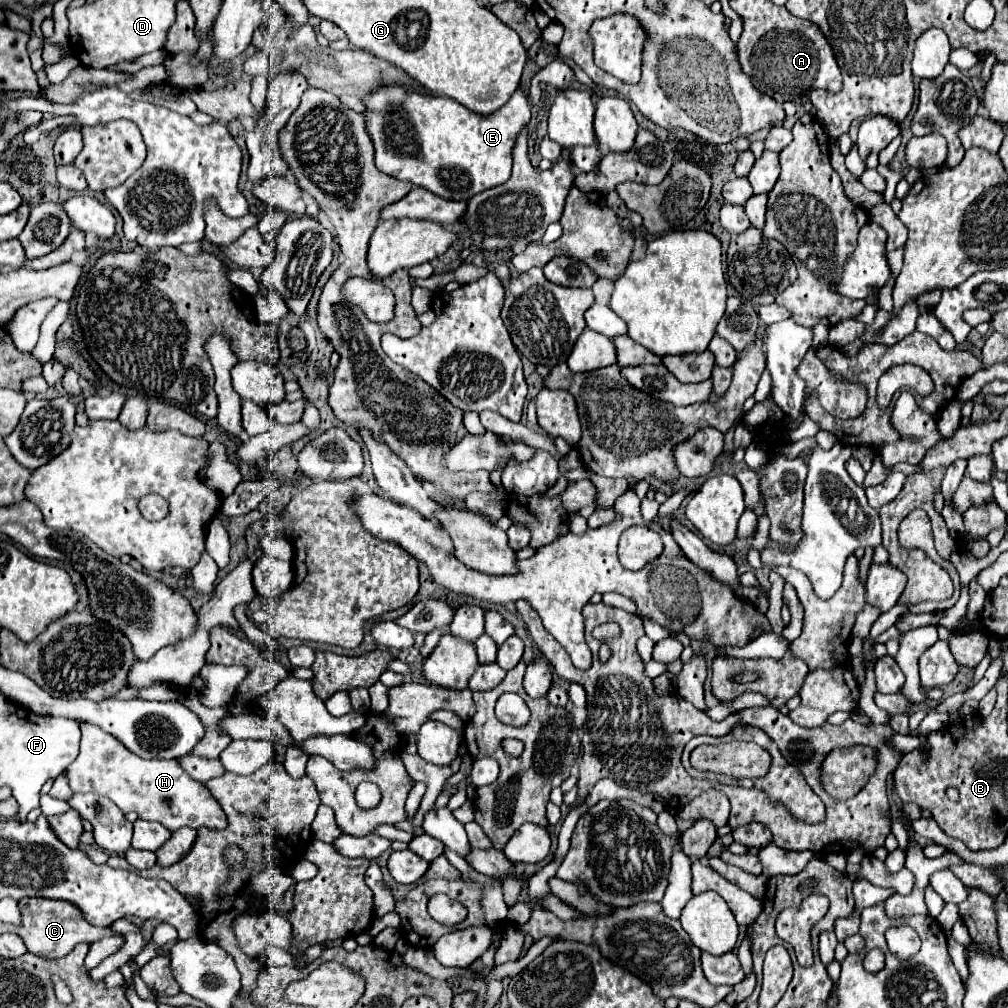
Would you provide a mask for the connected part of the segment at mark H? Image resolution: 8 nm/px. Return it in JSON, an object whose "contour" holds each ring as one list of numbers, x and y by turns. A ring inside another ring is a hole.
{"contour":[[80,724,82,728,82,752,68,766,66,774,72,792,92,792,110,798,124,814,136,812,138,818,160,822,168,830,182,826,198,830,200,826,224,828,226,814,222,806,212,798,202,782,192,780,178,764,178,760,144,760,130,750,124,750,116,738,104,734,98,726]]}

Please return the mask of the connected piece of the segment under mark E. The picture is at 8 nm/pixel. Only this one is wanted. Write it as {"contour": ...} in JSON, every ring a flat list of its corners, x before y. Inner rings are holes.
{"contour":[[386,86,378,88,374,94,370,94,366,100,366,118,368,118,368,132,374,140,376,150,376,166,384,170,386,174,414,182,416,186,422,186,446,200,468,200,484,190,496,188,504,184,510,178,512,172,512,150,516,144,516,138,520,130,530,120,530,102,518,88,512,98,498,108,494,114,480,116,466,106,454,102,446,96,422,96,412,88,400,88,400,86]]}

